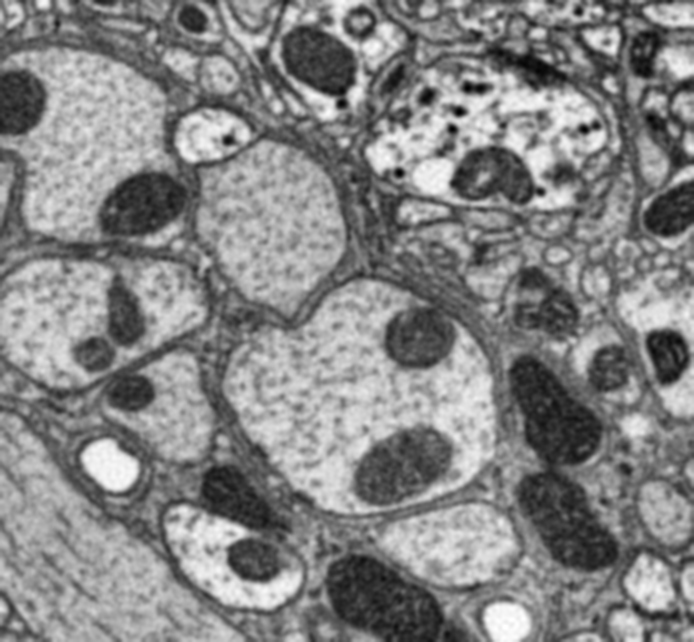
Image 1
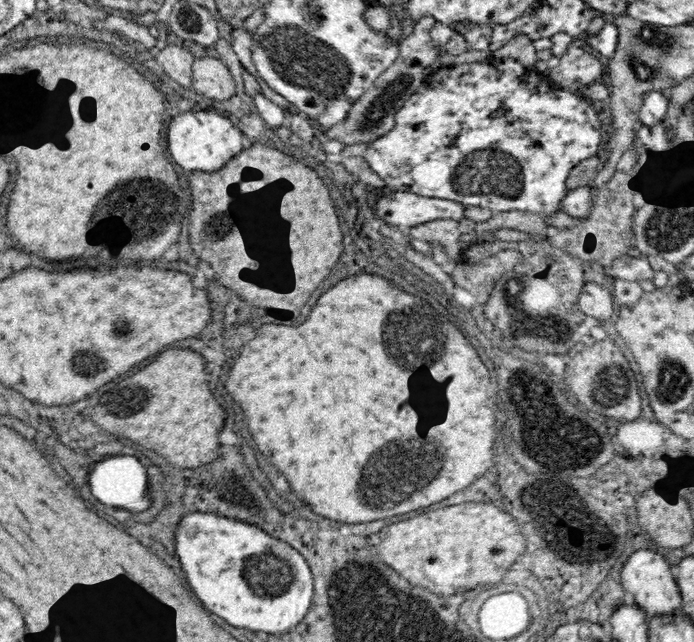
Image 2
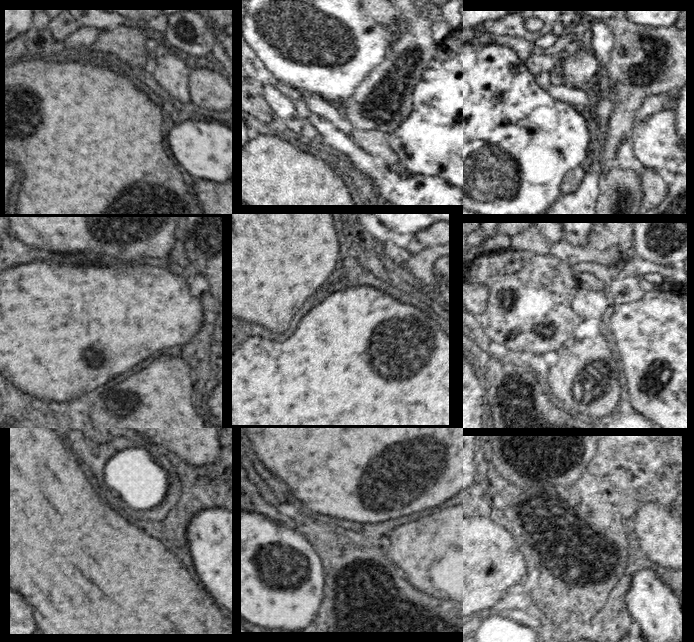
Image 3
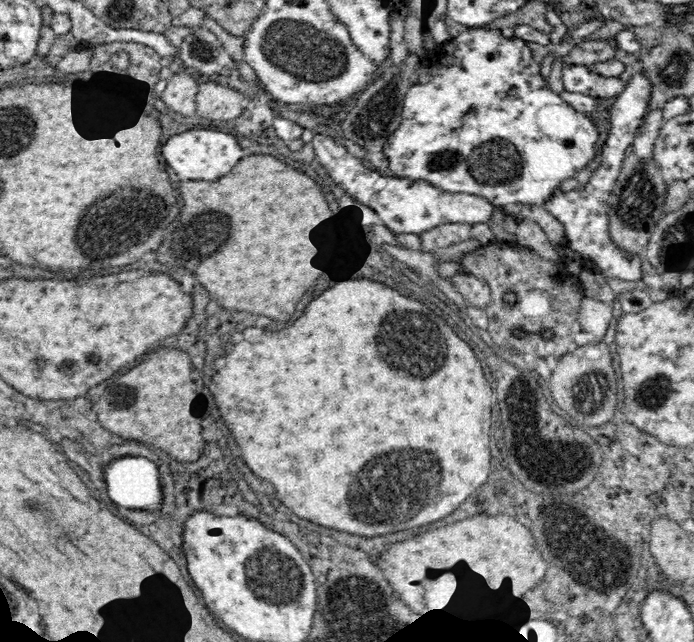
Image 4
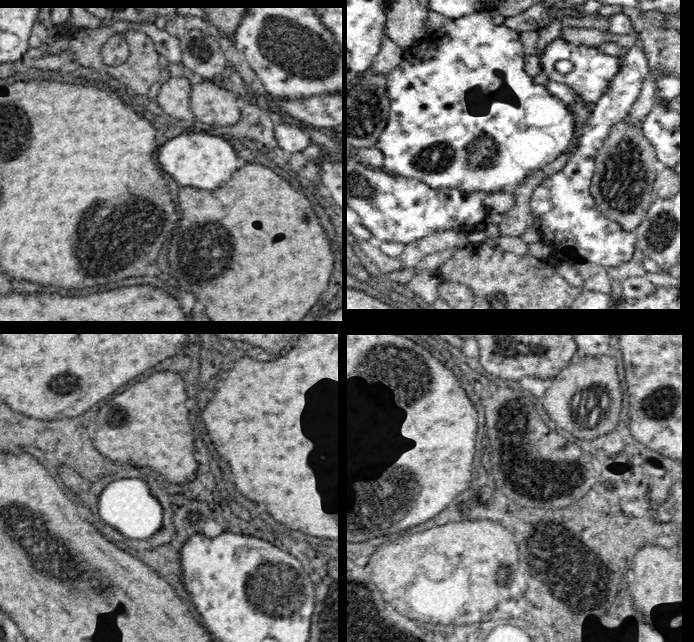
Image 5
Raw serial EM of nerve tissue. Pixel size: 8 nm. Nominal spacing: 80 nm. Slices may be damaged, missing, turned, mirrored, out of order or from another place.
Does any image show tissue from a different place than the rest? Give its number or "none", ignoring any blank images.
none

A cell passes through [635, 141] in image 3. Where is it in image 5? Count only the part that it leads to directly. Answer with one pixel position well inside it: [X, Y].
[675, 128]

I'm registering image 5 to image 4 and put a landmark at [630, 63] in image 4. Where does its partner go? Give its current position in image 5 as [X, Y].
[616, 46]

